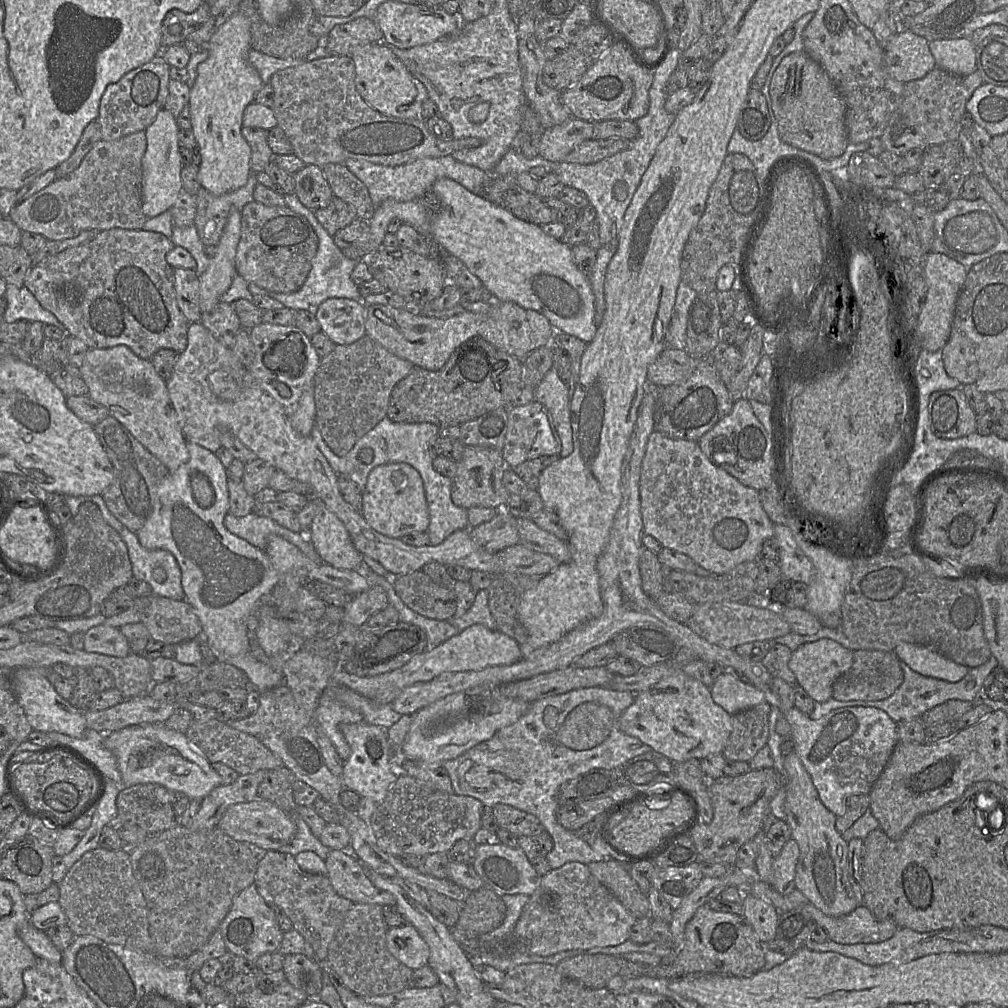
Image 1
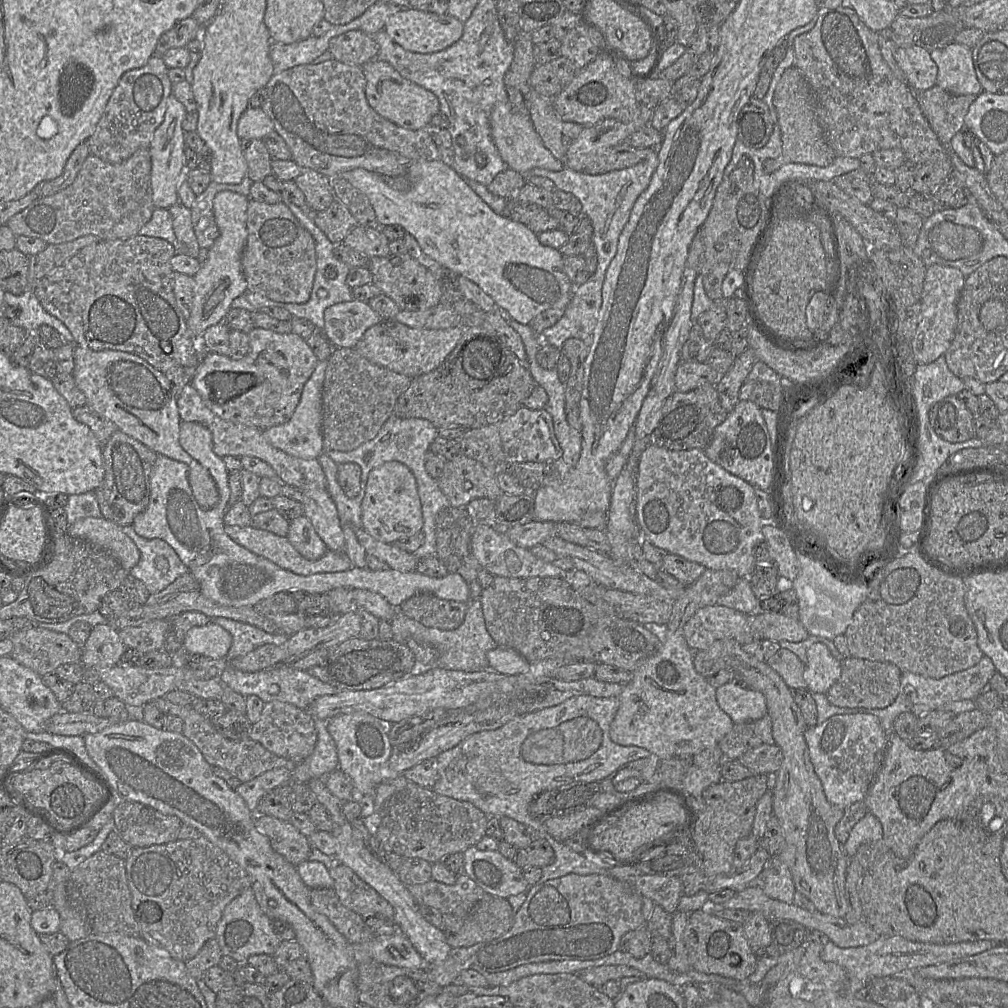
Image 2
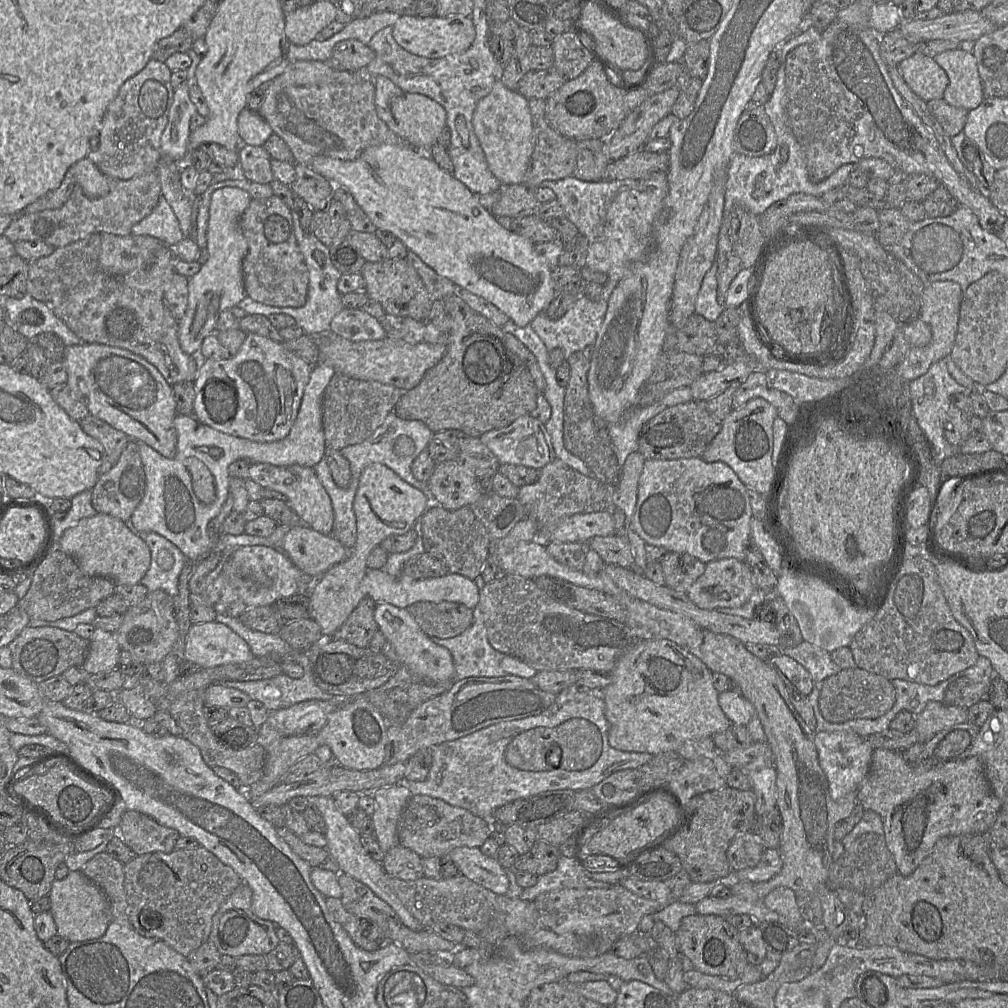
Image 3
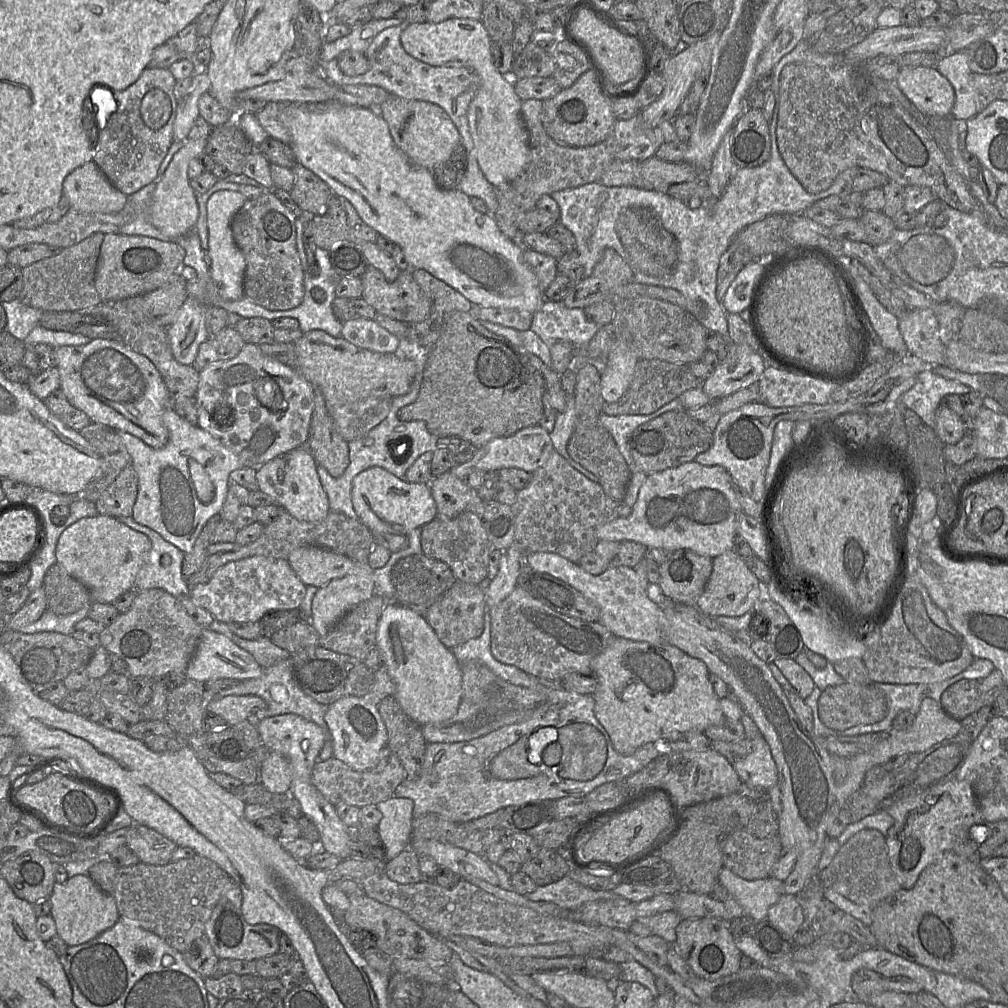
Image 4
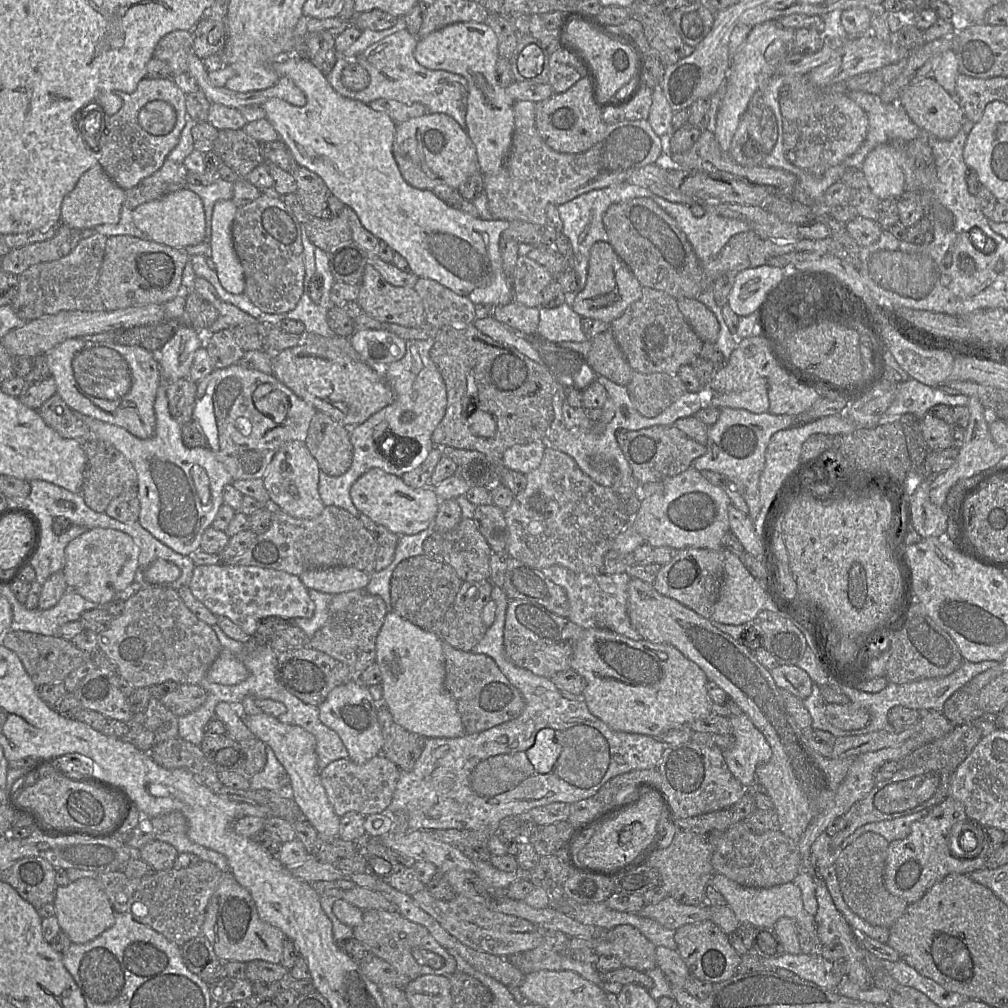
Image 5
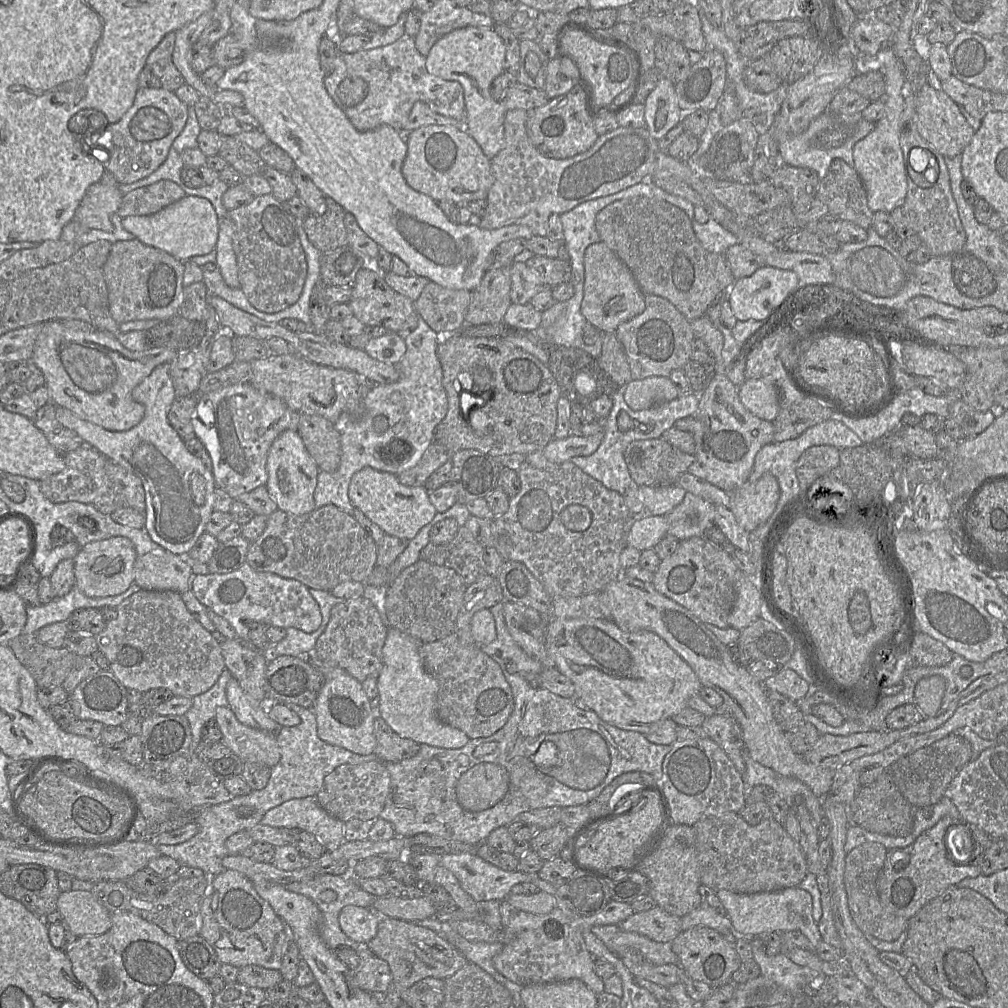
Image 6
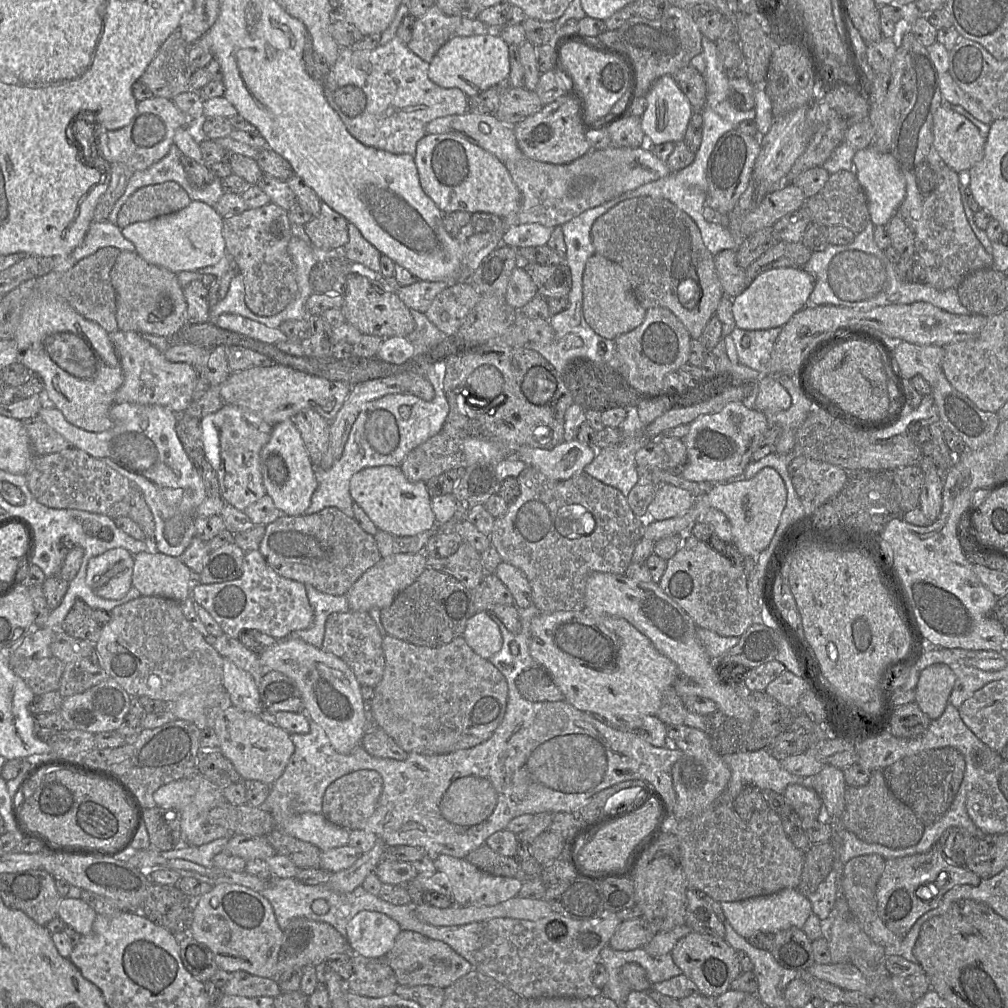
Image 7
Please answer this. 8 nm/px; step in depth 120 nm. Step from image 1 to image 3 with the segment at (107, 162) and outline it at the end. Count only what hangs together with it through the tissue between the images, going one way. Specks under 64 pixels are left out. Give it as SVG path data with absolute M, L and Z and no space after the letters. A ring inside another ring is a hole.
M154 171L129 180L109 179L109 182L110 192L97 199L88 198L76 183L70 198L61 208L16 216L3 235L12 243L43 241L56 249L94 233L128 236L135 224L152 213L162 196L158 174Z

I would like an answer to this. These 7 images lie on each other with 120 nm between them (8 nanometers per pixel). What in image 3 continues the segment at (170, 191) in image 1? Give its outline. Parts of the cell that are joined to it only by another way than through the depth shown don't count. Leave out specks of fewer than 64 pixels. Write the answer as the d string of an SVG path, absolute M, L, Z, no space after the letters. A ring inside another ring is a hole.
M186 80L174 90L168 123L161 136L160 151L163 158L170 158L179 164L187 162L190 121L196 113L198 112L190 100L189 83Z

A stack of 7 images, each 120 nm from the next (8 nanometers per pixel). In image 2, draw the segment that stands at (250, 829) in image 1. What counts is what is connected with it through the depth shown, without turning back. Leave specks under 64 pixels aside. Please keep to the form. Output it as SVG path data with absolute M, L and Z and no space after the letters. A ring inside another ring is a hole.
M253 813L257 829L269 838L275 852L295 866L308 860L311 851L309 840L292 823Z

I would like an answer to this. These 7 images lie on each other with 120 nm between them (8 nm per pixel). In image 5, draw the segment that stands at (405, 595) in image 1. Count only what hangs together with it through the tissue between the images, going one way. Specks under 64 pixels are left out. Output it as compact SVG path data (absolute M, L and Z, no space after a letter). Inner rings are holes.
M490 580L463 581L441 624L443 641L466 652L480 642L488 629L482 621L482 610L491 600L493 586Z

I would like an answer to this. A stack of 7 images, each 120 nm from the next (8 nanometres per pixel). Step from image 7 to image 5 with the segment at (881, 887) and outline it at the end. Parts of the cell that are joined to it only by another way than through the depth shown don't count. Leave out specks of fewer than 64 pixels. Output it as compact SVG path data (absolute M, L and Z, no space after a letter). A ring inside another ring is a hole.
M948 796L911 825L909 835L889 843L884 868L884 884L889 893L908 904L919 901L936 883L949 874L965 874L986 867L986 849L973 858L959 858L950 850L950 831L959 822L969 820L963 804Z

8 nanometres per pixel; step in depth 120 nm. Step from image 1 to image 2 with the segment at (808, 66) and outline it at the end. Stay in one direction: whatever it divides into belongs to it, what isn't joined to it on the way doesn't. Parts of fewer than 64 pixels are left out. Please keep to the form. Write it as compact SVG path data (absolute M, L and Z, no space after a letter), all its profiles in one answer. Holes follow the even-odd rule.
M795 67L787 68L774 92L773 103L778 116L778 124L782 138L782 153L785 161L767 159L764 162L764 170L771 173L786 163L812 164L821 167L830 165L836 158L834 152L828 146L814 113L814 98L811 89L801 74Z

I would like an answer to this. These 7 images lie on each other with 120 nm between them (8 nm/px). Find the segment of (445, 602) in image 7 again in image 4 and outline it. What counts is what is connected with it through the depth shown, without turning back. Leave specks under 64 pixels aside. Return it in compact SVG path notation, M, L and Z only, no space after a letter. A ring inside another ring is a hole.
M421 553L399 559L392 567L391 581L395 588L393 603L424 616L425 612L451 589L457 578L446 563Z

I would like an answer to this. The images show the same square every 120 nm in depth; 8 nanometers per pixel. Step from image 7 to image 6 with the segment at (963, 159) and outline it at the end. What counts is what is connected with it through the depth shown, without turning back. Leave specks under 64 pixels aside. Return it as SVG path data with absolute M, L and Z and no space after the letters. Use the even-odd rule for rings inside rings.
M929 83L916 94L916 114L917 129L921 137L944 158L962 154L975 133L961 113L958 104L940 87L932 87Z

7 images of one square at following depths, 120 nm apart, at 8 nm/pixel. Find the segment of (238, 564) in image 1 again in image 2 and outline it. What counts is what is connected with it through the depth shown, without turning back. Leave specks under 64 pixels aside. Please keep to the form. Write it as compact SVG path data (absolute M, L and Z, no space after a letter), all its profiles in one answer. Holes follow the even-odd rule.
M182 421L179 443L211 474L219 493L218 503L211 509L202 509L189 485L189 467L183 462L157 455L150 476L149 503L144 511L135 516L132 525L135 532L145 539L162 539L167 542L200 584L199 591L213 602L230 607L254 606L279 592L327 594L338 587L365 589L378 593L393 607L399 607L402 602L418 592L429 592L446 600L469 602L469 583L455 573L434 578L415 570L401 572L390 568L371 570L368 567L352 567L342 572L304 576L283 569L274 562L247 550L234 542L225 532L224 516L231 493L229 472L223 459L213 451L211 431L200 423Z

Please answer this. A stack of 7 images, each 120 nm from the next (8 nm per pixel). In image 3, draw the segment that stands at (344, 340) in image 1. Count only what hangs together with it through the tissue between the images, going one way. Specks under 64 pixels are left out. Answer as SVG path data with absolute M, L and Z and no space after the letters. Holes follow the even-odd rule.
M343 308L331 321L331 332L350 341L387 337L381 322L362 309Z

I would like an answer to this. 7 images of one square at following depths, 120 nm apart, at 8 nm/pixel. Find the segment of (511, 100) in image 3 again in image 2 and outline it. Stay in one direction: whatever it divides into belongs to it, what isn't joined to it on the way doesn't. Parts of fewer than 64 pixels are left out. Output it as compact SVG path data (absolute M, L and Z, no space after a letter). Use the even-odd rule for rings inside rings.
M502 101L493 108L490 123L493 141L508 168L523 175L535 168L550 171L564 168L563 162L556 159L545 147L527 111L518 111L509 101Z

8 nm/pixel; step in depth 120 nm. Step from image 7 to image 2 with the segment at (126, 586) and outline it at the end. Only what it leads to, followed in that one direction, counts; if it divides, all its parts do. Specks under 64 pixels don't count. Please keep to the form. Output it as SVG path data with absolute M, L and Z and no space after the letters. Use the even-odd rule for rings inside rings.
M87 517L69 525L67 534L74 538L83 539L91 544L107 551L120 565L129 573L140 559L140 551L130 537L122 531L122 527L110 520L102 518Z

